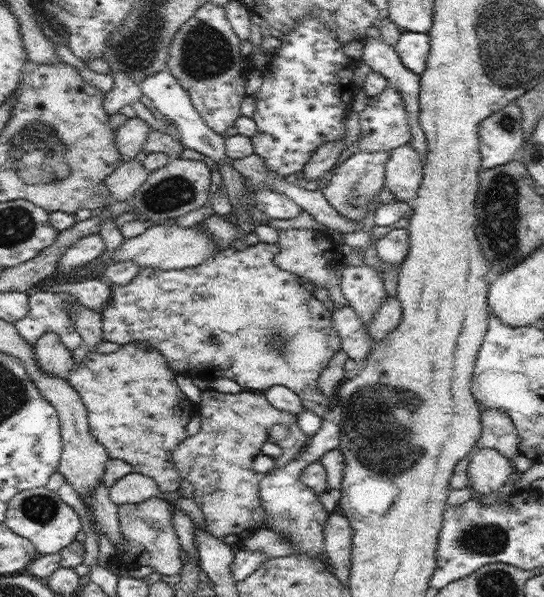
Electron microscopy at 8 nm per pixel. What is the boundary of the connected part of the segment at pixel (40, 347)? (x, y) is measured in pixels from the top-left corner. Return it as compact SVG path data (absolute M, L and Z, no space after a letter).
M45 332L33 347L38 364L43 371L68 380L75 362L72 351L66 348L57 332Z

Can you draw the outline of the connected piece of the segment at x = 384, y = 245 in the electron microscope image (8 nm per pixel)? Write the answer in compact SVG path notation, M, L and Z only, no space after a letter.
M395 228L375 243L376 254L383 268L401 266L409 251L409 232L407 228Z

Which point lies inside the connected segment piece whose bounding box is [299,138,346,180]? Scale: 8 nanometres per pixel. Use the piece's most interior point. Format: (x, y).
(327, 154)

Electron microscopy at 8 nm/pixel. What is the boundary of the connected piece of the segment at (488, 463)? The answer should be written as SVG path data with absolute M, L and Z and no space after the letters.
M472 448L472 461L468 465L469 486L478 496L499 492L512 472L516 471L504 455L492 448Z

